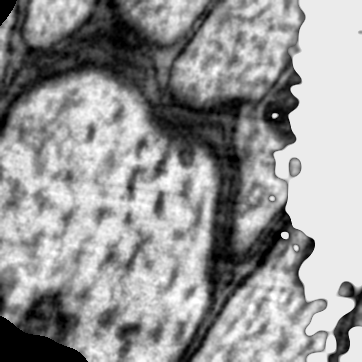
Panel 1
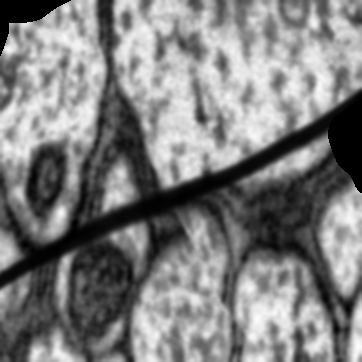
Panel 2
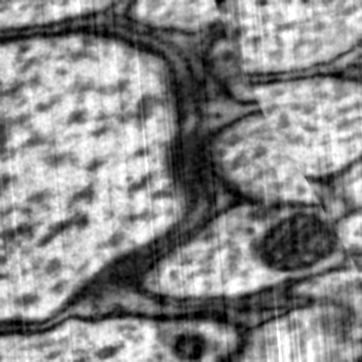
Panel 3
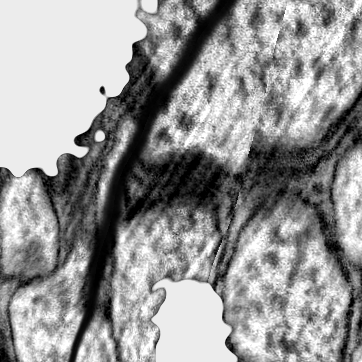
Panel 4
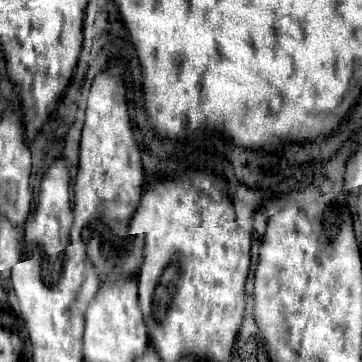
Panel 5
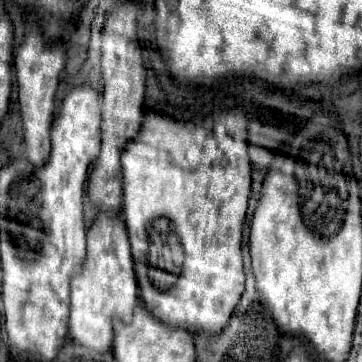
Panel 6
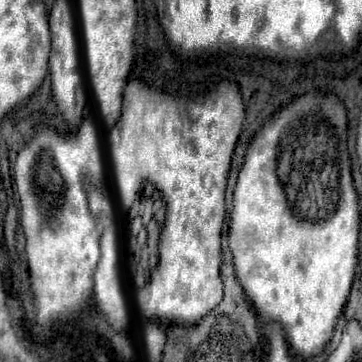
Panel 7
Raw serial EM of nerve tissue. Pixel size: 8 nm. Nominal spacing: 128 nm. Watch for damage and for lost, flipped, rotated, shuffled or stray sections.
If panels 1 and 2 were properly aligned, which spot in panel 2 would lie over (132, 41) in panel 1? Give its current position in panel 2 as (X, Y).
(273, 258)

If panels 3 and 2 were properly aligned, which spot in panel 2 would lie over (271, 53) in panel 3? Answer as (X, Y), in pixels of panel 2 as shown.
(251, 284)

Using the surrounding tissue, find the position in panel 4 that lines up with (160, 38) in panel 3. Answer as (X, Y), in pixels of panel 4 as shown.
(329, 182)

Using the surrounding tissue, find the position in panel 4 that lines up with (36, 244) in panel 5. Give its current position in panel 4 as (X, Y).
(61, 264)

